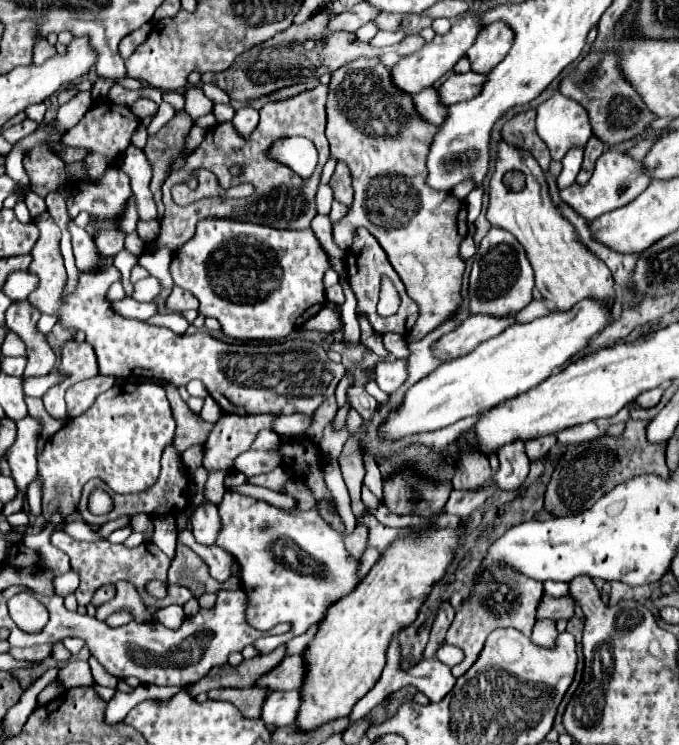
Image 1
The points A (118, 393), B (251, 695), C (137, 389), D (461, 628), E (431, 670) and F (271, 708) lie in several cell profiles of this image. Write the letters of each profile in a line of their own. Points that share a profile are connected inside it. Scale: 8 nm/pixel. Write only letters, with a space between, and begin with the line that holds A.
A C
B
D
E
F

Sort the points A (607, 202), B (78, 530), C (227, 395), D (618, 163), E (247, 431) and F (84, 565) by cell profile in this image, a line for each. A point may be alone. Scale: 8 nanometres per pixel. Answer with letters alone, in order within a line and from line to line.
A D
B
C
E
F

